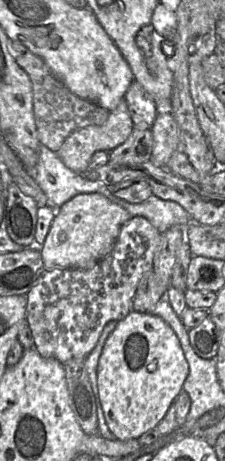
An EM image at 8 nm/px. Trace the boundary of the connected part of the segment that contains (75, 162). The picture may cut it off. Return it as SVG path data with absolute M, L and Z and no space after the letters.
M125 97L118 106L110 111L107 121L100 126L87 126L71 133L56 152L66 167L78 174L85 174L89 170L89 163L94 153L98 151L111 152L122 145L134 129Z

